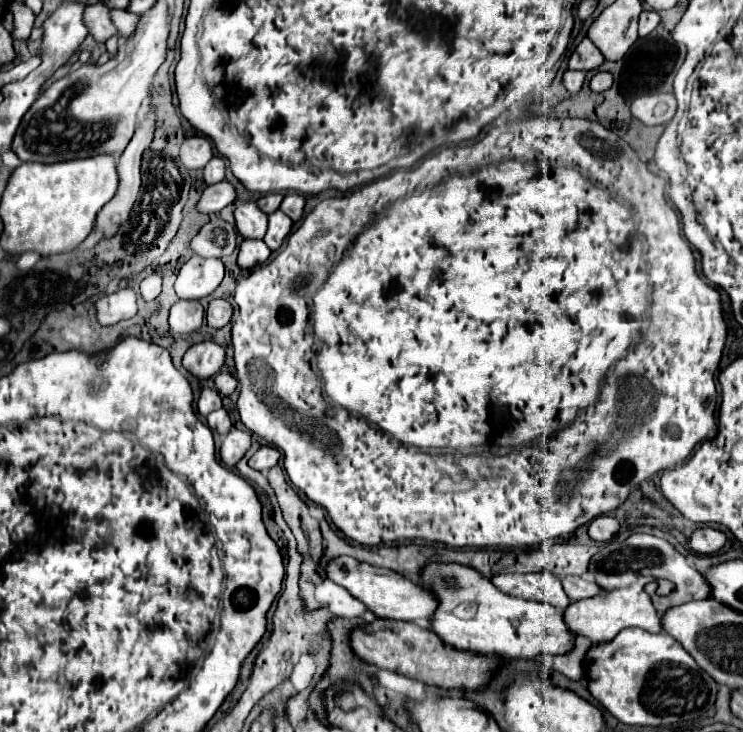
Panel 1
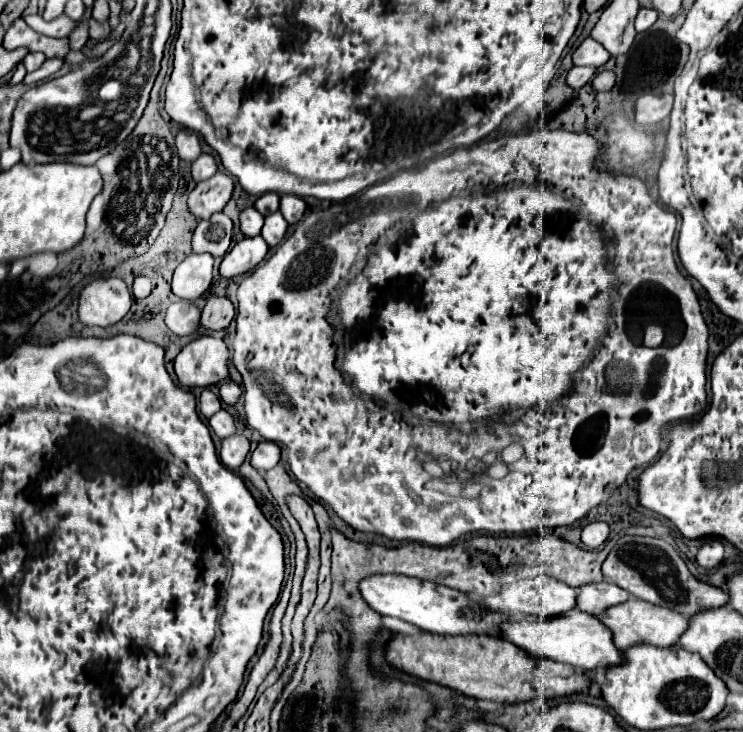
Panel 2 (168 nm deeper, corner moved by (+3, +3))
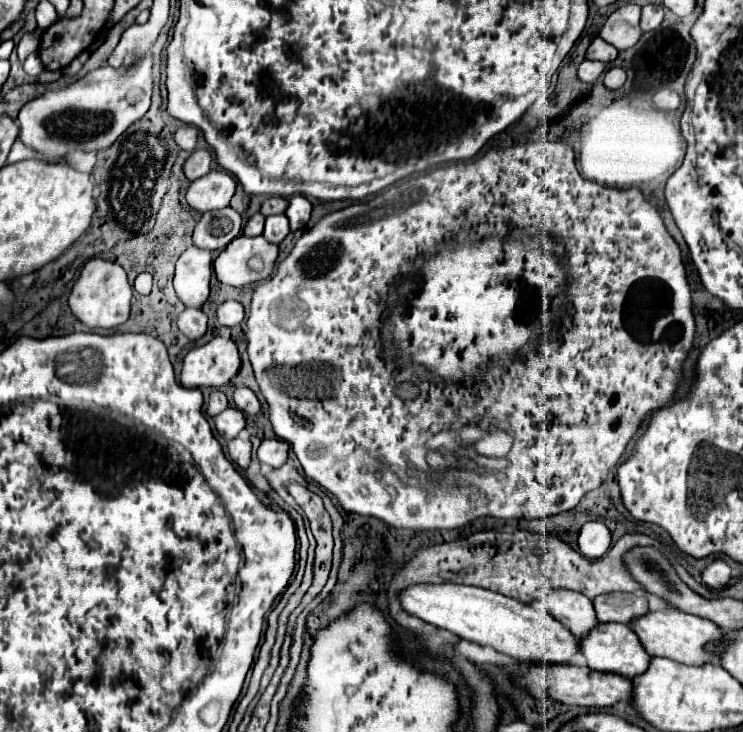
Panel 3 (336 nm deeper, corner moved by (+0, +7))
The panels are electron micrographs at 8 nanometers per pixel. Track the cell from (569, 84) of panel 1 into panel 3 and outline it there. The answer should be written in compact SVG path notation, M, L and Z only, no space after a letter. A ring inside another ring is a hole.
M583 60L579 64L579 70L577 70L577 76L581 82L587 82L587 84L593 84L605 70L605 64L603 62L593 62L593 60Z

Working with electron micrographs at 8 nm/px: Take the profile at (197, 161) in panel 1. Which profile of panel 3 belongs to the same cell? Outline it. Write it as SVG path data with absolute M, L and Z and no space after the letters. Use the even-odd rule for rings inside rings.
M183 126L175 132L175 142L179 144L181 150L193 152L197 144L197 128L195 126Z

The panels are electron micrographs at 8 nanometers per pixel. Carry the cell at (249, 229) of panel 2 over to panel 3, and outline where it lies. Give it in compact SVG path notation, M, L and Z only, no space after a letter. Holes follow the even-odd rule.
M257 212L257 214L253 214L253 216L249 218L249 222L245 224L243 234L245 234L245 236L259 236L259 234L263 232L263 224L265 224L265 216L263 216L261 212Z

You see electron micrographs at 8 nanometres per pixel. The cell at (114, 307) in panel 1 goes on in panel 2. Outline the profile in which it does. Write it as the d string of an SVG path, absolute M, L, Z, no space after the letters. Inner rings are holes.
M98 278L86 284L78 296L78 318L86 326L108 328L120 322L130 310L132 298L124 280Z

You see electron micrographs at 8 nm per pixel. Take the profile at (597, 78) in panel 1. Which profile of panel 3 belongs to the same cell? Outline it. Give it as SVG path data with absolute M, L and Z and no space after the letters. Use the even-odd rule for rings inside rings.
M613 66L613 68L609 68L607 70L607 74L605 74L605 78L603 78L603 84L607 86L607 88L621 88L623 84L625 84L625 72L623 72L623 68L617 68L617 66Z

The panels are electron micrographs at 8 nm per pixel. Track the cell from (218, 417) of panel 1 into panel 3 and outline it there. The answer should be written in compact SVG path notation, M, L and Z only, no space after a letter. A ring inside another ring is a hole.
M227 408L221 414L217 414L215 418L215 428L217 432L225 438L225 440L233 440L243 428L245 428L245 418L243 412L237 408Z

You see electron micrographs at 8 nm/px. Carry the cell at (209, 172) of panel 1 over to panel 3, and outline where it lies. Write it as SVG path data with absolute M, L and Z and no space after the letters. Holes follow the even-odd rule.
M195 150L183 166L183 172L189 180L197 180L201 176L205 176L211 170L211 154L209 150Z

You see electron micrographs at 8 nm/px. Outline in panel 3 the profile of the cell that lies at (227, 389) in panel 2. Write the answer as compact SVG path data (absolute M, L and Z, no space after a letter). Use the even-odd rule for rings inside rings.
M235 386L233 400L235 400L235 404L237 404L237 408L241 412L249 412L249 414L259 412L259 400L257 400L257 396L249 388L245 388L245 386Z

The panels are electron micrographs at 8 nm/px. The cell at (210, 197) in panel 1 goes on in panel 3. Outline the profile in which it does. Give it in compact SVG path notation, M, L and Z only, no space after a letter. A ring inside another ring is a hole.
M211 170L207 176L191 182L187 190L187 204L197 212L219 210L229 206L237 182L225 170Z

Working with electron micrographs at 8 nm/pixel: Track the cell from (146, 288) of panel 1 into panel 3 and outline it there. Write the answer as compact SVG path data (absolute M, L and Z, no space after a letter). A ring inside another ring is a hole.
M143 272L143 274L139 274L137 278L135 278L135 290L139 292L139 294L149 294L151 292L151 274L149 272Z

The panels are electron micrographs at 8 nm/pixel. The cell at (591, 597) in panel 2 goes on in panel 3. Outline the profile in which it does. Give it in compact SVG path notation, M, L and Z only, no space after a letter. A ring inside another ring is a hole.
M613 592L601 594L593 600L599 622L623 622L629 624L633 616L647 612L645 592Z

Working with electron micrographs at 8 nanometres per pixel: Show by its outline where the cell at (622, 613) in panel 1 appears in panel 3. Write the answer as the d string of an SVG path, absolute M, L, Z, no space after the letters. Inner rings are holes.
M667 608L667 610L659 610L659 612L647 612L643 616L637 616L629 622L629 626L635 630L635 634L639 636L643 648L647 654L651 656L665 656L671 660L677 660L681 664L705 664L711 662L711 656L705 652L705 644L709 640L719 640L723 630L713 624L711 620L675 610L675 608Z

